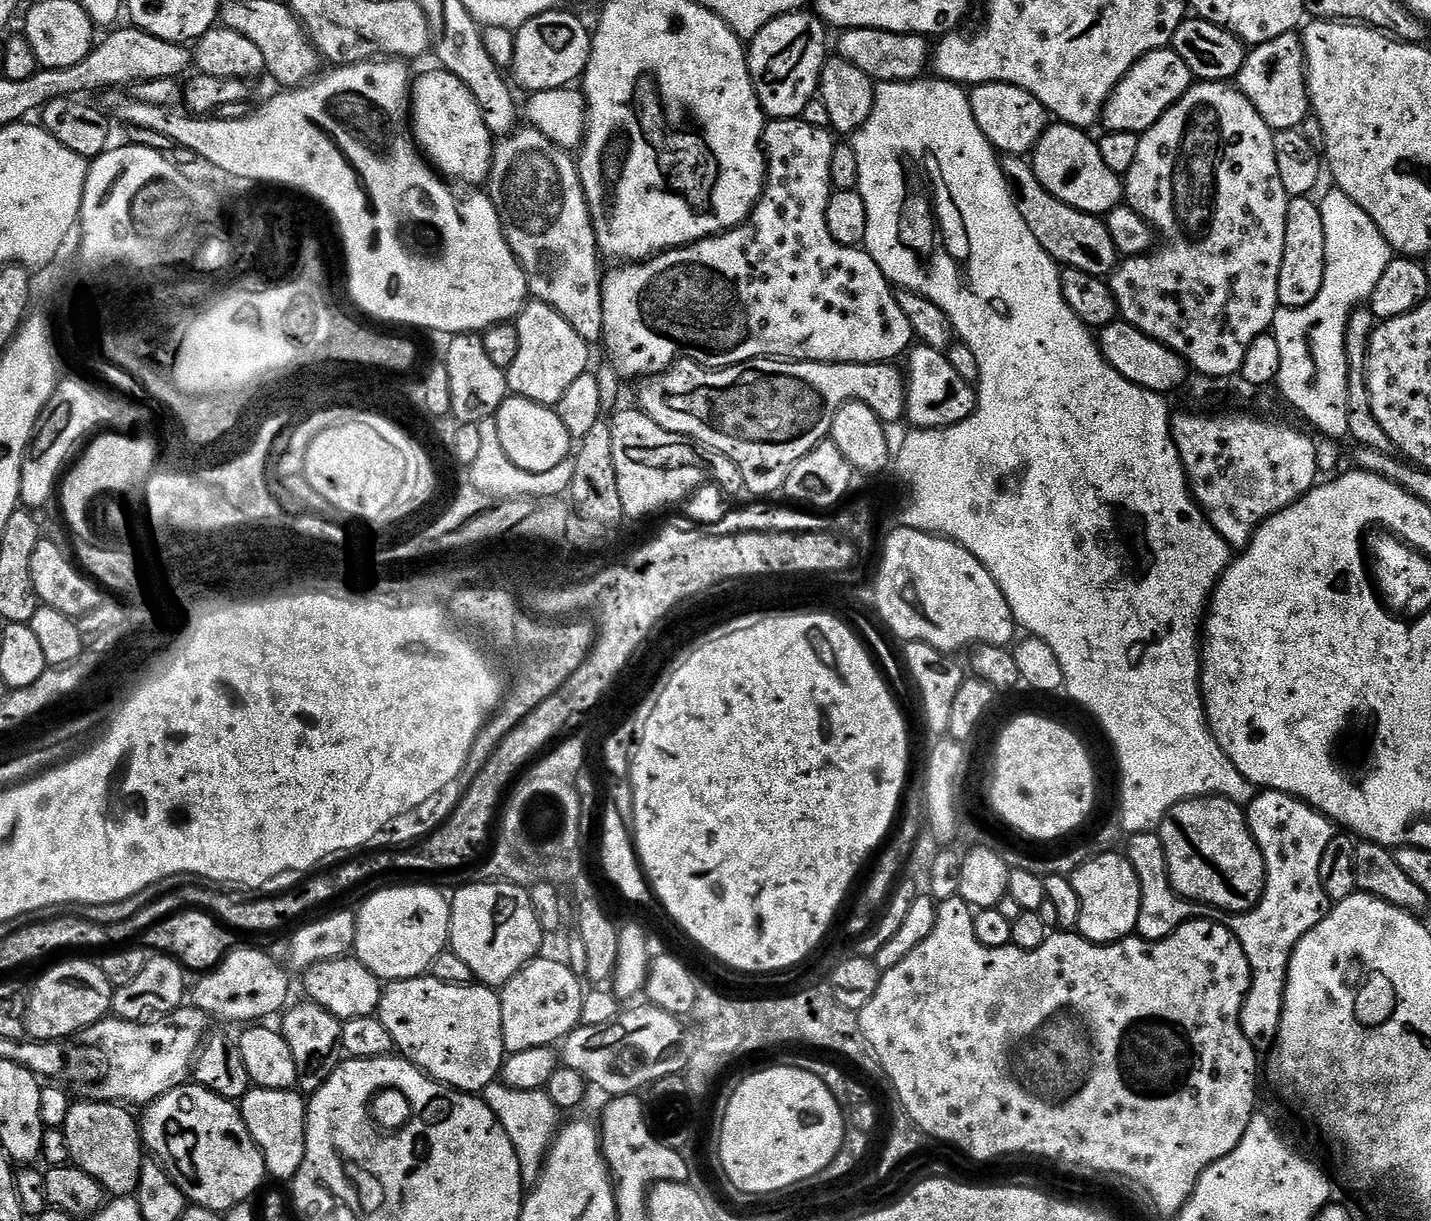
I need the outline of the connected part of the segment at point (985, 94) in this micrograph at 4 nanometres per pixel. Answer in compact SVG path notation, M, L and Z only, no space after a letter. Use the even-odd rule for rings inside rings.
M993 82L975 85L968 101L982 134L986 134L992 147L1004 156L1027 157L1050 126L1050 113L1044 109L1042 102L1038 102L1034 94L1013 84Z

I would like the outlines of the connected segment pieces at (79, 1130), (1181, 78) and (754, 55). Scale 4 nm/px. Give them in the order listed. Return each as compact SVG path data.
M87 1098L81 1100L81 1104L73 1103L69 1107L62 1129L68 1143L71 1163L90 1178L96 1179L105 1193L116 1198L132 1196L139 1189L140 1171L146 1159L137 1117L132 1117L127 1107L116 1102Z
M1168 48L1146 54L1118 82L1118 86L1108 98L1102 113L1102 124L1109 132L1135 132L1142 134L1166 114L1172 105L1178 103L1194 83L1190 66Z
M808 10L791 12L770 21L757 36L747 45L748 69L754 82L756 97L763 108L765 117L774 120L795 120L803 117L806 106L811 100L817 99L820 86L820 75L824 69L825 60L829 59L828 32L823 20Z

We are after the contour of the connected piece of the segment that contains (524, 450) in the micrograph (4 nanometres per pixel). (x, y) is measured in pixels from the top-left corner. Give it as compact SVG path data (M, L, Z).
M509 394L496 411L494 422L498 426L498 438L502 438L502 450L506 450L514 466L527 472L549 472L559 468L573 451L572 436L566 426L562 426L562 418L555 407L547 404Z

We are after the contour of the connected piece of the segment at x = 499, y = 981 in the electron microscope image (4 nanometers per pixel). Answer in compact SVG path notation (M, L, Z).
M495 883L468 884L450 896L450 951L470 966L473 977L484 986L503 986L514 979L541 955L540 943L546 940L529 889L519 884Z

